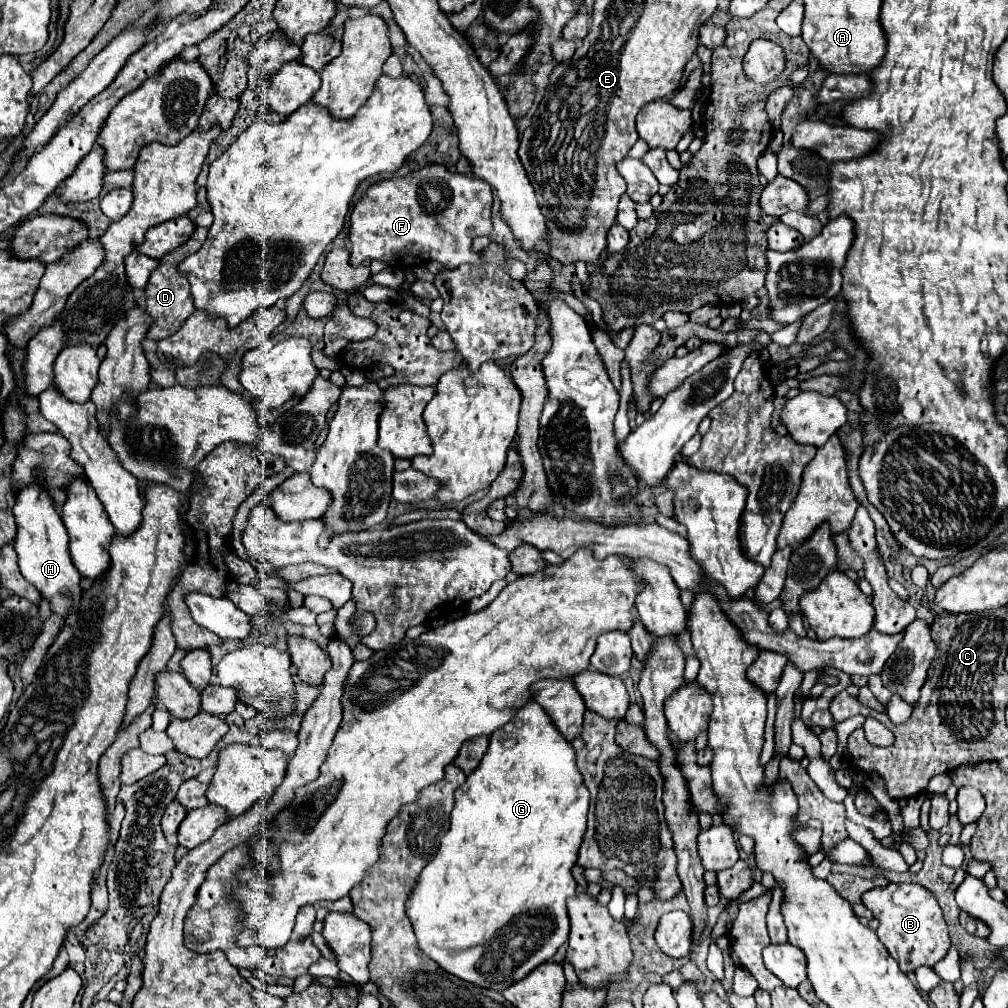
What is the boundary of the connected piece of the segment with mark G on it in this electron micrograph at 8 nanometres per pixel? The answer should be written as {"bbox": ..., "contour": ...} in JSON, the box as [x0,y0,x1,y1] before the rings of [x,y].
{"bbox":[405,702,589,992],"contour":[[[533,702],[525,704],[523,708],[517,710],[517,714],[511,718],[507,726],[489,736],[489,748],[483,760],[467,776],[465,784],[455,792],[455,808],[451,812],[449,832],[443,836],[435,858],[421,870],[419,878],[415,880],[415,888],[407,898],[405,910],[413,924],[419,948],[427,952],[427,956],[435,960],[445,972],[457,978],[463,978],[471,984],[477,984],[479,988],[497,990],[497,992],[503,992],[517,980],[525,978],[533,968],[551,960],[551,956],[559,950],[559,946],[565,944],[569,938],[569,916],[567,916],[565,900],[575,894],[575,886],[577,886],[577,882],[571,876],[571,868],[577,860],[577,850],[583,840],[583,832],[587,828],[587,810],[589,810],[589,790],[583,784],[583,778],[577,770],[575,750],[571,748],[571,744],[567,744],[567,740],[563,740],[563,736],[559,736],[559,732],[555,732],[555,726],[551,726],[551,720],[547,712],[543,712],[543,708],[539,708]]]}

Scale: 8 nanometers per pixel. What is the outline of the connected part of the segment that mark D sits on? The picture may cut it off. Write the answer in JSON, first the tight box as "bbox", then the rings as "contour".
{"bbox":[145,228,209,340],"contour":[[[197,228],[185,244],[171,250],[169,254],[165,254],[159,260],[159,266],[151,272],[149,282],[145,286],[145,310],[151,316],[151,324],[149,324],[149,330],[147,330],[149,340],[163,340],[163,338],[175,334],[183,326],[183,322],[193,314],[195,308],[191,304],[191,294],[189,294],[189,288],[187,288],[187,280],[183,280],[183,276],[179,276],[177,264],[183,262],[187,256],[191,256],[193,252],[197,252],[203,246],[203,242],[207,238],[207,232],[209,232],[207,228]]]}

